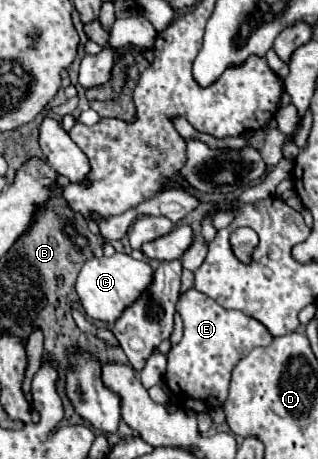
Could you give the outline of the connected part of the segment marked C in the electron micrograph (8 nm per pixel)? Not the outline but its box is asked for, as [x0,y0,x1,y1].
[75,252,153,324]

